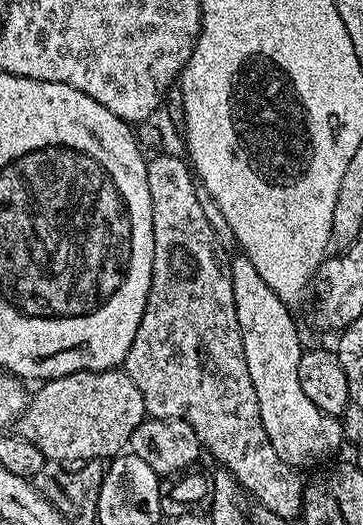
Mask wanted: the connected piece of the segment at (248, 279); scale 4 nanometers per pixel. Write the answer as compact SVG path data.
M243 253L237 254L236 260L231 260L232 284L234 285L234 305L238 313L238 329L242 333L242 349L246 357L246 369L250 369L250 381L254 381L254 393L258 393L258 413L262 413L262 429L266 429L266 437L270 437L270 445L274 445L274 450L282 461L286 461L290 466L297 469L304 467L315 468L323 464L323 459L328 459L343 443L346 443L343 422L337 416L327 415L306 397L302 389L302 381L298 381L298 365L302 354L300 347L300 331L296 328L296 323L292 320L289 304L283 303L262 281L258 269L250 265L250 261Z

